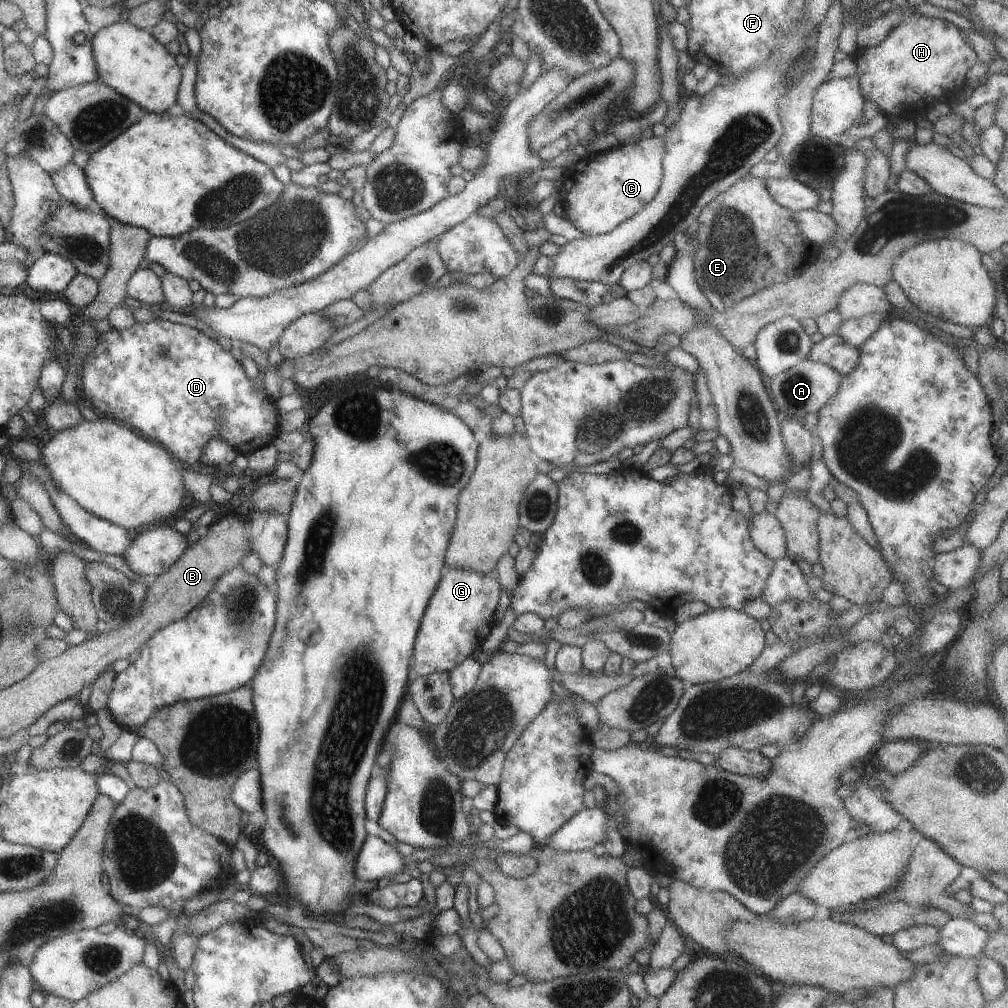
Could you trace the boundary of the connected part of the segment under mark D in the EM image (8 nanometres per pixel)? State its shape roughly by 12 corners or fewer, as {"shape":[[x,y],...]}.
{"shape":[[200,330],[100,333],[82,401],[189,465],[249,455],[276,400]]}

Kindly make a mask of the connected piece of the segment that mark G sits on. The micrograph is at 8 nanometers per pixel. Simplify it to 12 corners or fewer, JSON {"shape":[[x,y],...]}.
{"shape":[[446,566],[410,655],[450,672],[490,635],[503,586]]}

